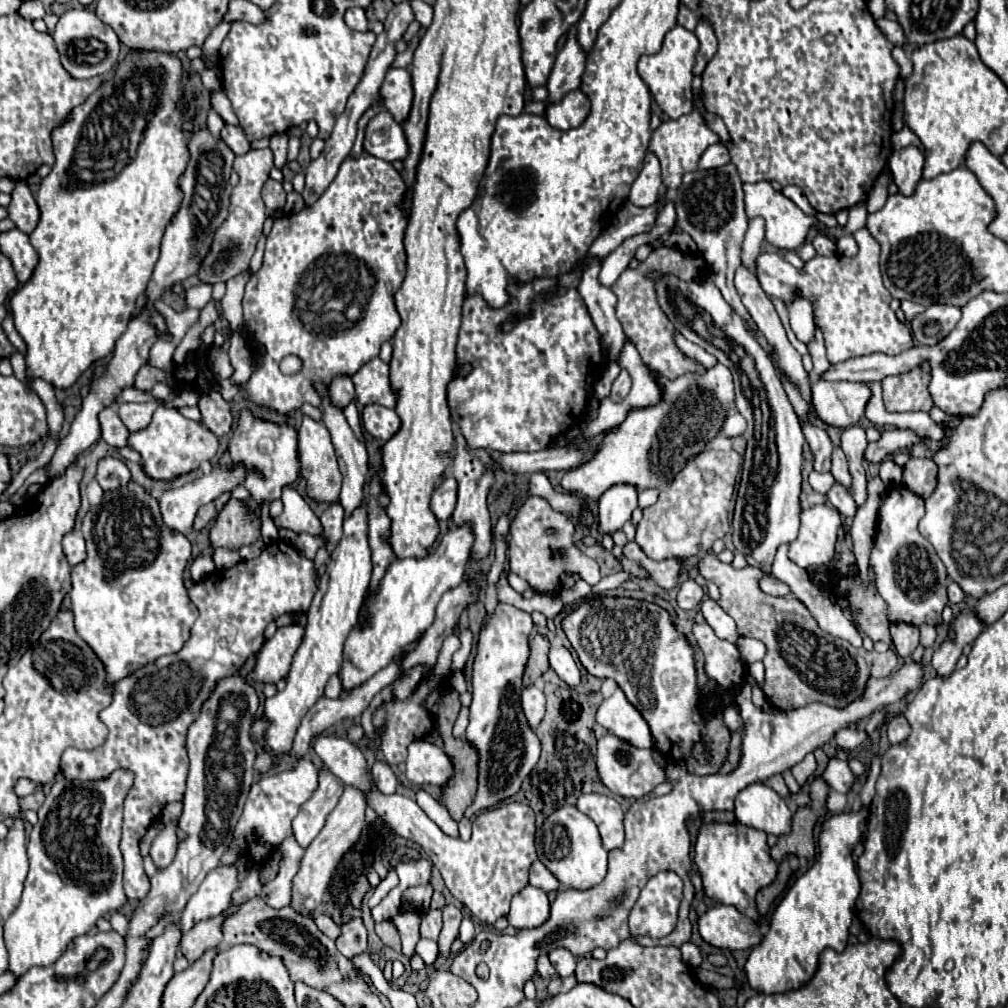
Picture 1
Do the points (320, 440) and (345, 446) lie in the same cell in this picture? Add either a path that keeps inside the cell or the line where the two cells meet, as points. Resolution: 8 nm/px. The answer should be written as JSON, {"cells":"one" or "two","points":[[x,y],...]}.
{"cells":"two","points":[[322,422],[325,424],[325,427],[327,427],[328,432],[331,434],[331,439],[336,451],[338,466],[343,476],[339,502]]}

